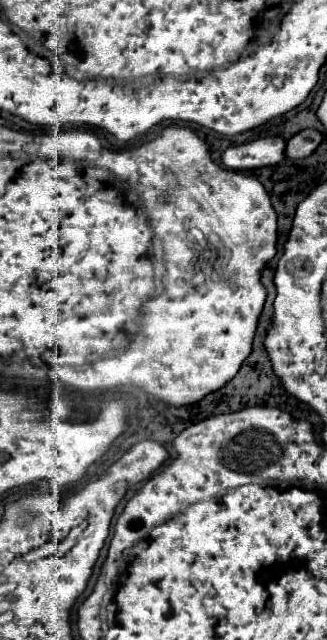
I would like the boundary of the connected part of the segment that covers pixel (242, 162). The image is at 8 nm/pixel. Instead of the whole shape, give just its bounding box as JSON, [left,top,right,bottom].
[221,136,285,170]

